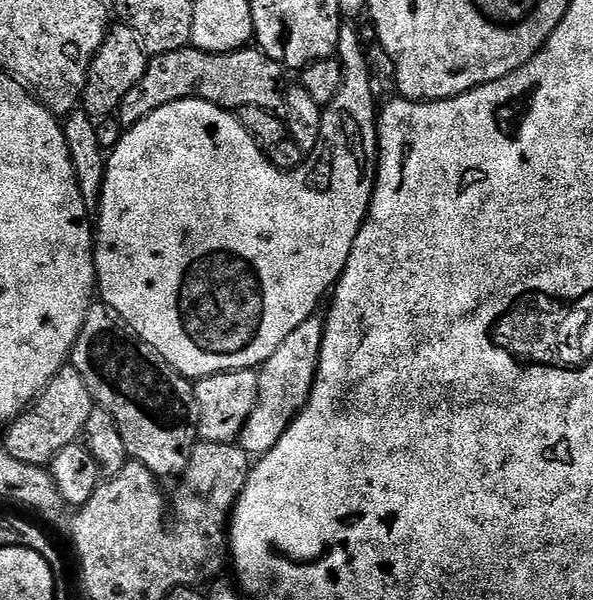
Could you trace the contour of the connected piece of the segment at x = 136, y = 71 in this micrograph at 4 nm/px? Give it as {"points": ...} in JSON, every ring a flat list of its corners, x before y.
{"points":[[119,22,113,23,104,35,104,41,88,71,88,81,82,97,83,111,93,118,112,118,119,113,122,98,126,98,131,88,146,74,149,55,145,52,138,34,130,30,130,26]]}

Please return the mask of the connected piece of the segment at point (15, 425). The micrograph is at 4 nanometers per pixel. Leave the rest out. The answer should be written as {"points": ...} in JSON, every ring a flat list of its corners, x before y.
{"points":[[66,366,53,378,52,383,7,425,8,433,2,440,2,447,14,454,18,462,51,465,58,450,77,443,83,437,84,427,86,422,90,422,93,407,94,401,82,374,78,374,76,368]]}

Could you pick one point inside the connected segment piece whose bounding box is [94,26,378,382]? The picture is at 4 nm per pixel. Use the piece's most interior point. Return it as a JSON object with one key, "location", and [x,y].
{"location":[213,256]}

